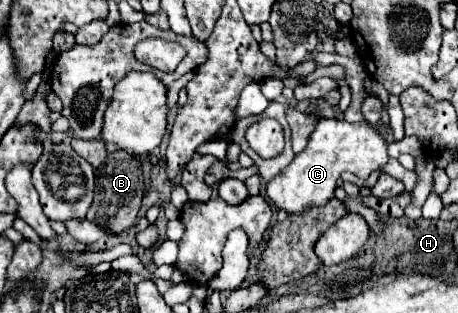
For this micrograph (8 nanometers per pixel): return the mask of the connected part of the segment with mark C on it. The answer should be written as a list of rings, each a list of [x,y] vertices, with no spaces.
[[[320,118],[316,130],[308,138],[308,146],[266,184],[266,198],[288,214],[300,214],[330,202],[342,172],[354,172],[366,180],[374,170],[388,162],[386,144],[368,122],[348,124],[346,120]]]

